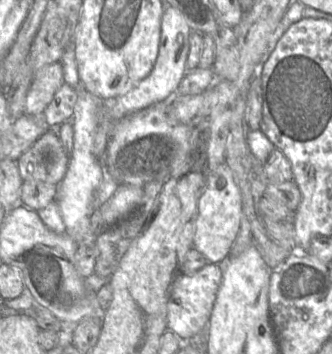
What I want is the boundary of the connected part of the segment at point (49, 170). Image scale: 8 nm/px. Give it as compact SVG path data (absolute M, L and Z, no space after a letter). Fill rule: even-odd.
M48 128L16 161L22 180L36 180L59 185L69 165L70 157L65 152L56 130Z

